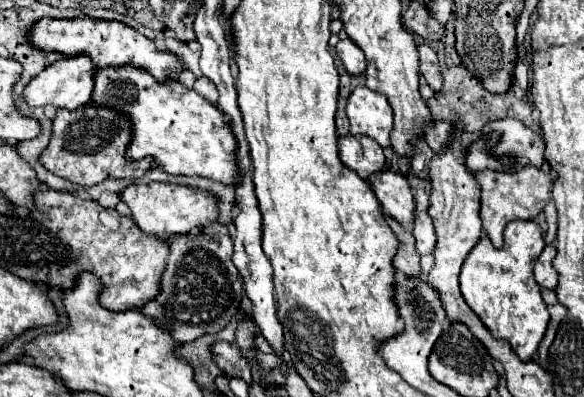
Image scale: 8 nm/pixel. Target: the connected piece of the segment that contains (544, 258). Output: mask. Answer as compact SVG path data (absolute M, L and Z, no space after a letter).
M548 244L544 248L544 252L540 254L536 266L534 266L534 278L544 288L556 288L556 284L558 284L558 274L552 268L554 256L556 256L556 246L554 244Z

